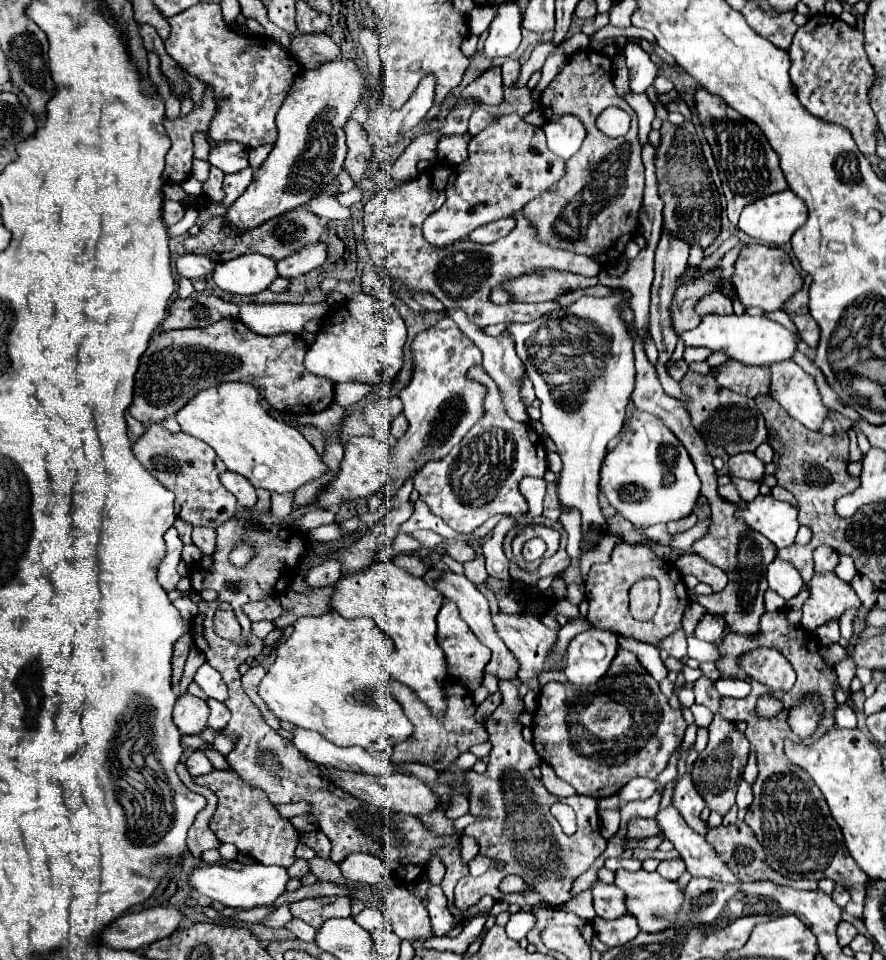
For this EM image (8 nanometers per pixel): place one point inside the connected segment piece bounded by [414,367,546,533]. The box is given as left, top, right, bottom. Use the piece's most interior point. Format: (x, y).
(479, 479)

